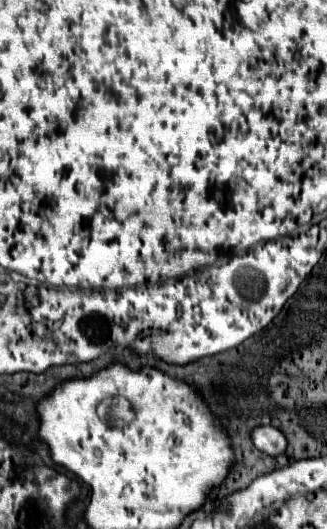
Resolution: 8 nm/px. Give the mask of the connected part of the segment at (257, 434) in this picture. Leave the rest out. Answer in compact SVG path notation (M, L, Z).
M255 426L251 430L251 440L257 450L269 454L269 456L279 456L285 452L285 436L273 428L273 426Z

